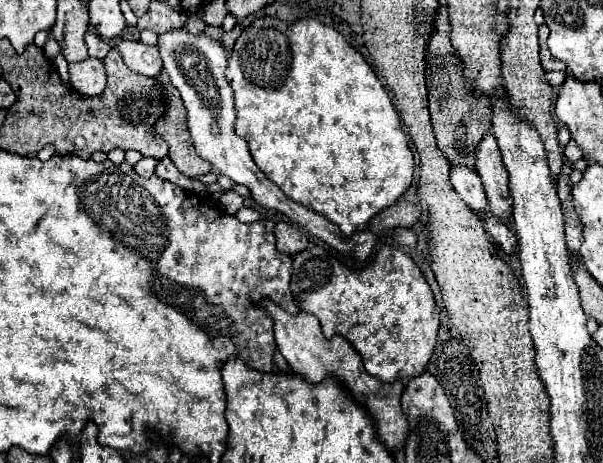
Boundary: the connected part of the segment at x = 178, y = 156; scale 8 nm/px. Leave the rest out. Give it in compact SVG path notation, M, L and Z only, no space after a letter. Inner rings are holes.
M161 71L161 75L157 79L163 81L161 85L163 85L163 89L167 89L165 93L169 97L169 101L167 101L165 115L155 123L155 133L169 143L169 159L175 163L175 167L183 175L201 177L211 171L211 165L207 161L203 161L201 157L197 157L195 147L191 145L191 135L187 129L187 115L185 115L183 101L179 97L179 91L175 87L171 87L165 71Z

